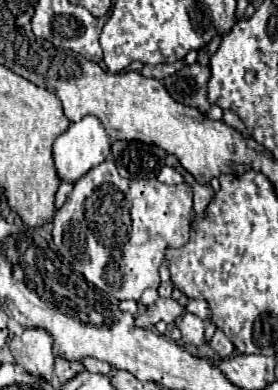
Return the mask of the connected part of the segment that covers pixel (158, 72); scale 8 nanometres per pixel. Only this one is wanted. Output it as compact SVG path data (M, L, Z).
M176 61L170 65L144 65L144 69L140 73L144 73L146 77L154 77L154 79L164 79L172 73L176 73L178 69L184 67L184 61Z

